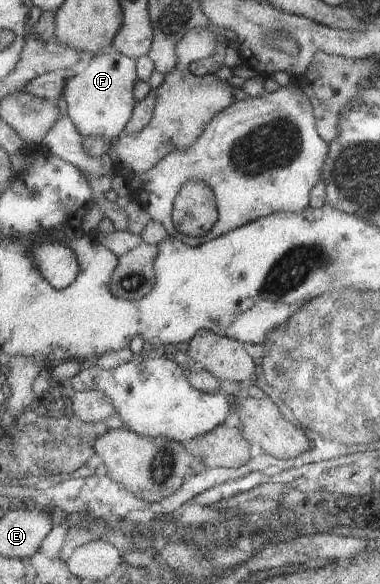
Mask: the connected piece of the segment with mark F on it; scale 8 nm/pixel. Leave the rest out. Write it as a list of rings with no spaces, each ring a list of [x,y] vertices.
[[[109,49],[108,52],[95,56],[90,64],[72,77],[67,83],[64,100],[69,117],[74,121],[78,132],[84,138],[102,136],[114,143],[124,135],[126,126],[133,117],[137,100],[134,96],[138,84],[137,61],[122,52]]]

